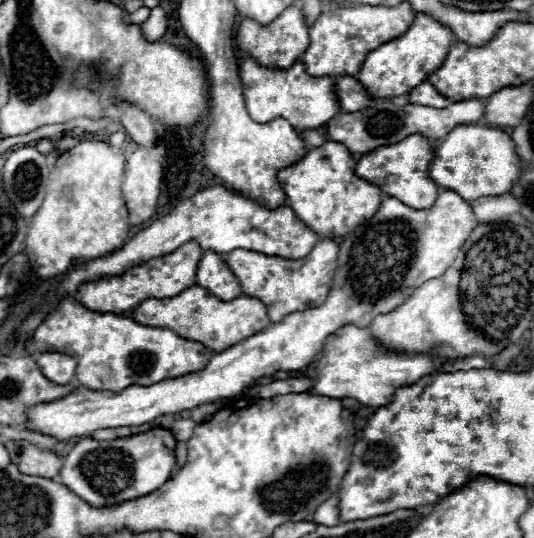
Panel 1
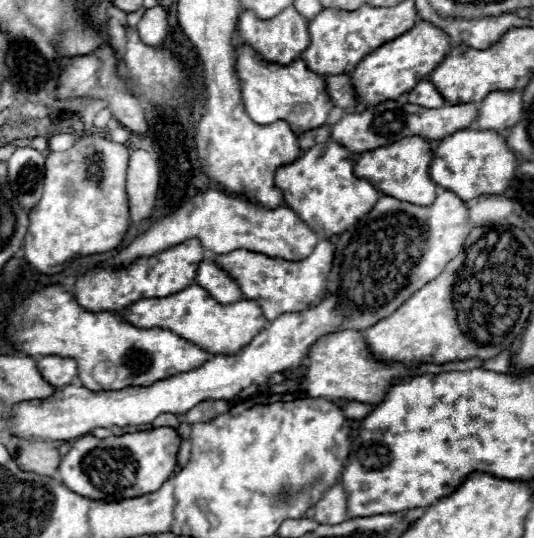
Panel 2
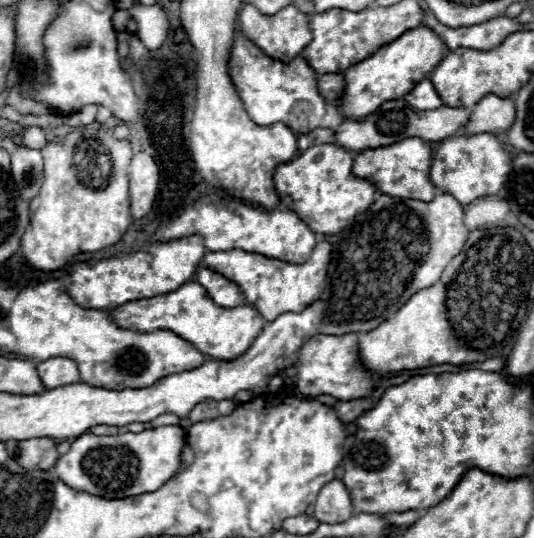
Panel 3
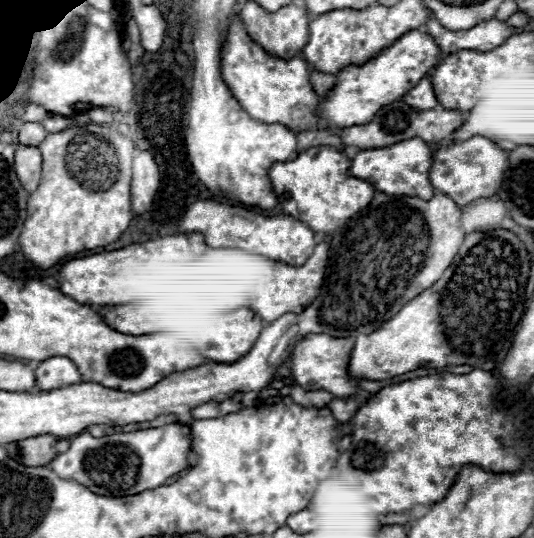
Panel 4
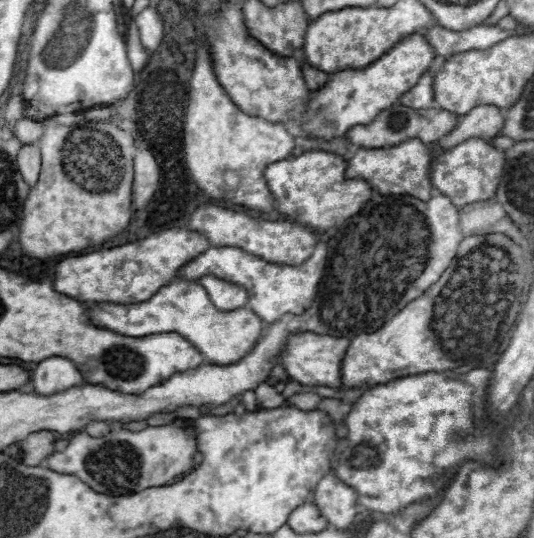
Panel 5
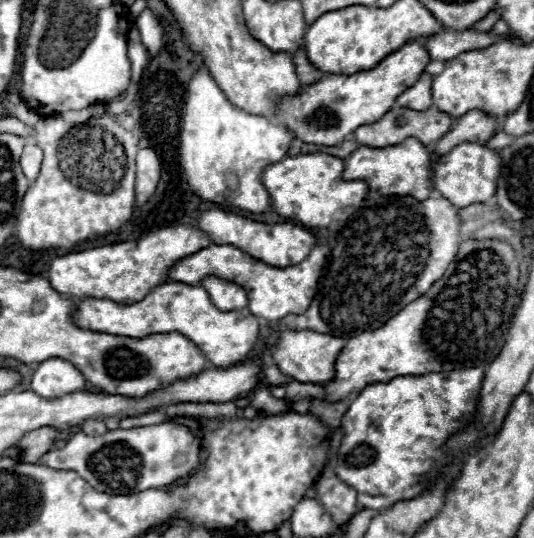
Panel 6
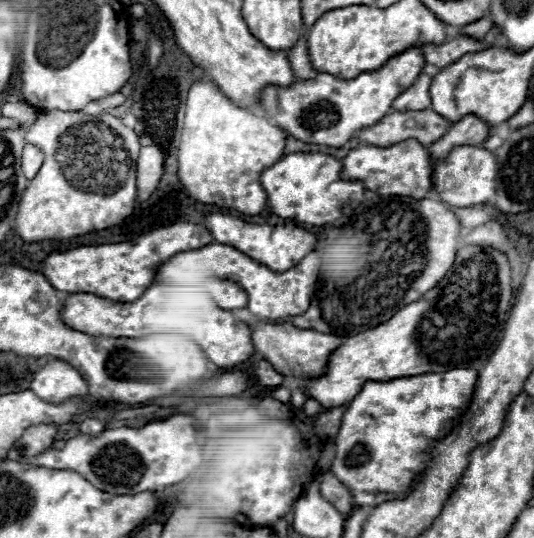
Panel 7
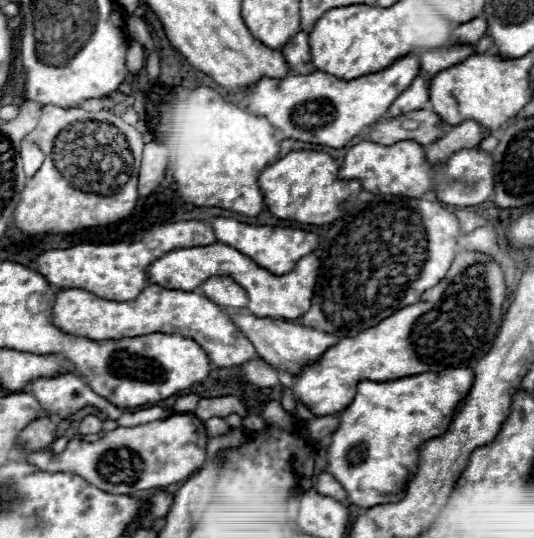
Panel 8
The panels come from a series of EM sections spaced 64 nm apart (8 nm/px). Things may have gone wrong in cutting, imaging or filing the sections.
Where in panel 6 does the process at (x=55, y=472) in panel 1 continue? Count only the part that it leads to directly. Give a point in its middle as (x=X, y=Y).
(x=29, y=450)

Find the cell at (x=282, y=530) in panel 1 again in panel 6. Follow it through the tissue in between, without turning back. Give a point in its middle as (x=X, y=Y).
(x=309, y=519)

